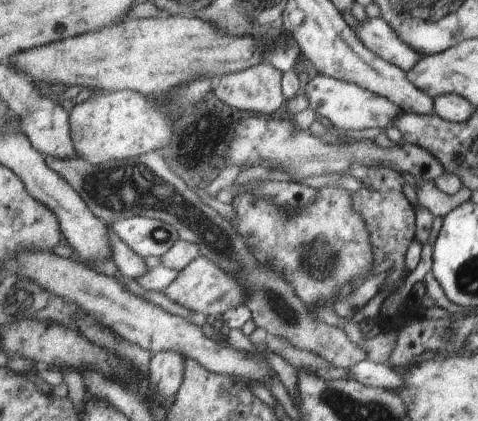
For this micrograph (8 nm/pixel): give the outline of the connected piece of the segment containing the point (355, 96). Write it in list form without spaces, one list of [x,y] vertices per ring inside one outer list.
[[[317,75],[307,84],[305,95],[309,100],[311,108],[317,117],[323,118],[334,131],[344,132],[345,130],[363,130],[363,128],[382,128],[385,130],[391,127],[395,117],[403,114],[402,110],[388,98],[368,91],[355,83],[345,82],[343,79]]]

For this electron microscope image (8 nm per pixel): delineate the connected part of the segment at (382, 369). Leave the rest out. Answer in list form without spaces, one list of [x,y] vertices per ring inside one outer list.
[[[365,358],[349,368],[349,379],[356,380],[368,387],[397,391],[404,382],[401,370],[388,367],[385,363],[375,364]]]

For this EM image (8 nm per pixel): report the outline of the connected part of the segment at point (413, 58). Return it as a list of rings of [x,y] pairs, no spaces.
[[[367,18],[365,22],[359,22],[361,26],[357,31],[353,31],[359,40],[373,54],[382,58],[385,62],[394,64],[403,72],[411,70],[415,63],[423,58],[423,55],[411,48],[395,34],[385,20],[381,18]]]

